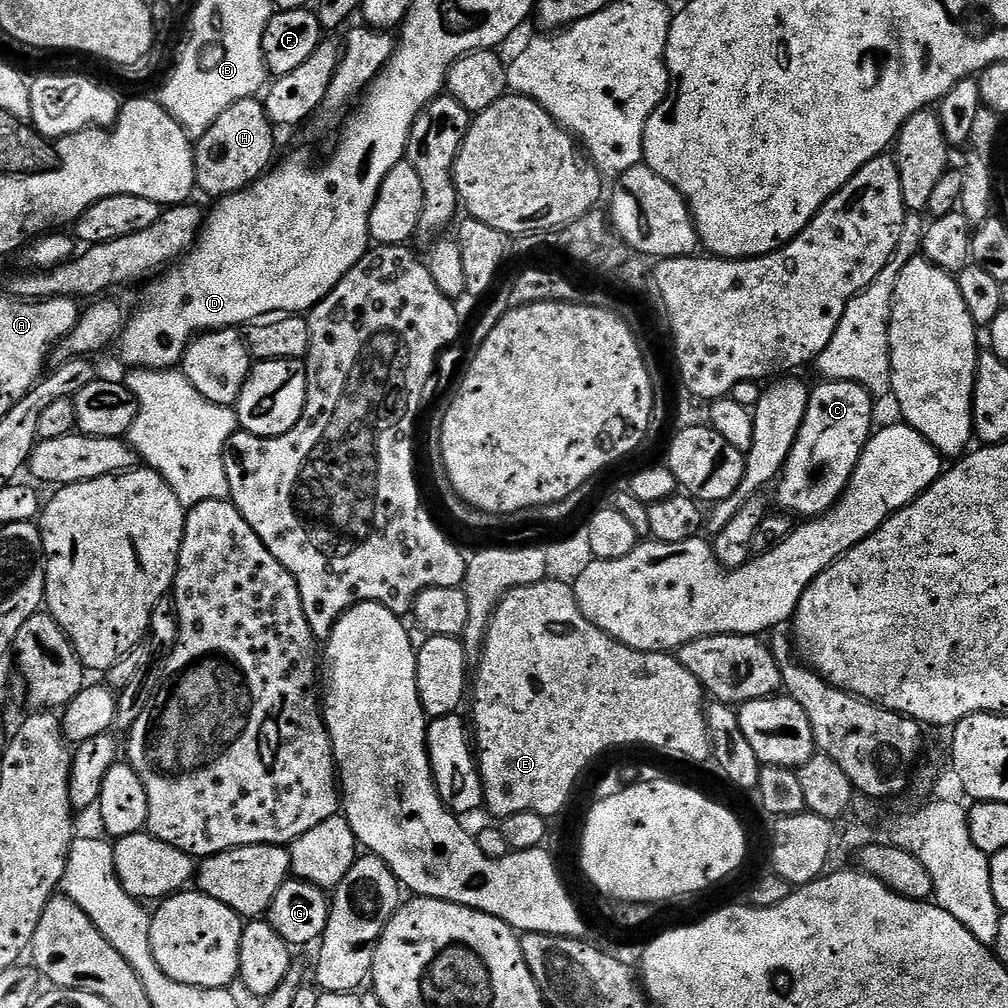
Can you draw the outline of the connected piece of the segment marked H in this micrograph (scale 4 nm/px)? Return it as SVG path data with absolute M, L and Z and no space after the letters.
M259 99L234 102L234 106L222 110L214 126L201 134L194 144L197 189L212 196L211 198L229 196L248 189L269 171L273 163L272 155L276 152L275 134L277 135L274 126Z

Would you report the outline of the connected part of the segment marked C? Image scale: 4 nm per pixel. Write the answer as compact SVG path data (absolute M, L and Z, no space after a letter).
M821 379L819 383L811 389L805 420L775 485L776 500L784 507L781 509L796 518L822 516L837 504L874 431L874 398L866 389L845 380Z

